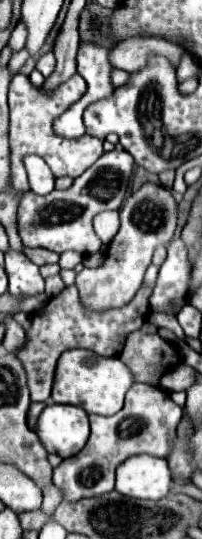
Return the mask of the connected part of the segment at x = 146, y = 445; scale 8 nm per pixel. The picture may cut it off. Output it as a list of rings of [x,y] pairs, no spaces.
[[[134,384],[126,394],[126,402],[120,412],[116,412],[114,416],[90,416],[92,432],[86,446],[76,456],[62,460],[62,464],[54,468],[52,482],[62,490],[64,500],[102,496],[104,492],[114,490],[114,472],[122,460],[136,454],[166,458],[180,418],[182,408],[172,402],[166,390],[148,384]]]

